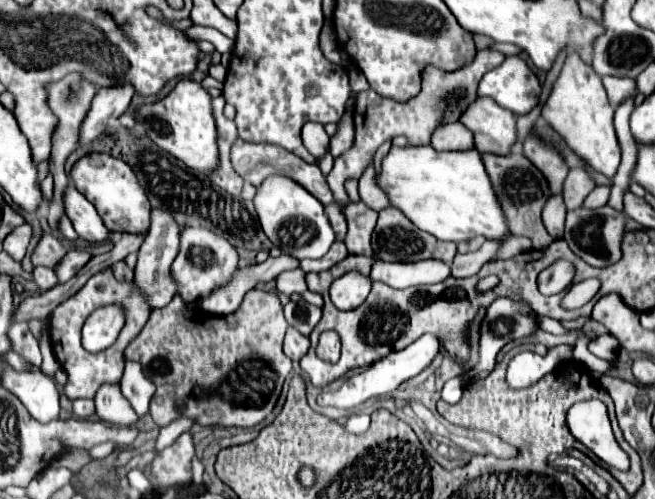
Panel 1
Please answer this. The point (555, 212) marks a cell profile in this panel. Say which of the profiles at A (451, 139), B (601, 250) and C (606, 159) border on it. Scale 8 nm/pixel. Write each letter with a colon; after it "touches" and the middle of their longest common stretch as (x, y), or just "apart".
A: apart
B: touches (564, 223)
C: apart

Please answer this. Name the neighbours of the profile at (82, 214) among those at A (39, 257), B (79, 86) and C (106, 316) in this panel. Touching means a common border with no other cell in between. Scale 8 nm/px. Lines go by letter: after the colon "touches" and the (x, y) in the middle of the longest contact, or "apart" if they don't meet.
A: apart
B: touches (62, 197)
C: apart

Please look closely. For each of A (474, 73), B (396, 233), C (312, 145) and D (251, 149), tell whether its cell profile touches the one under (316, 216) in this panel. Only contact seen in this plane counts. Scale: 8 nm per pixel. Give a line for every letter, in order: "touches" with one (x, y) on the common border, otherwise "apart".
A: touches (329, 222)
B: apart
C: apart
D: touches (296, 182)

